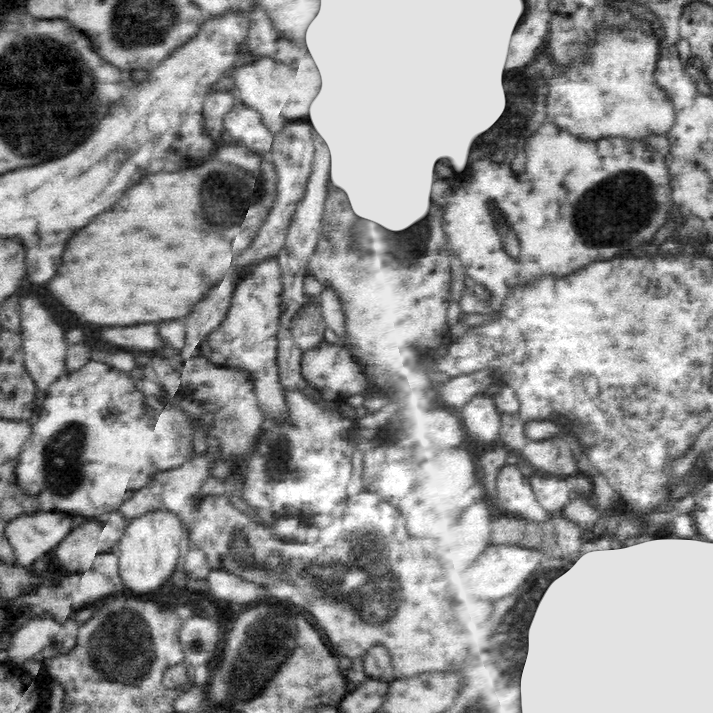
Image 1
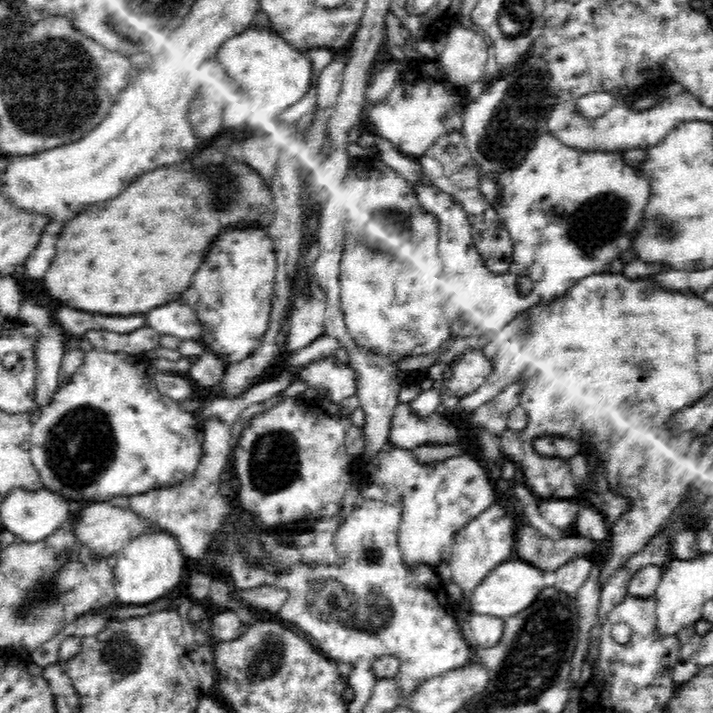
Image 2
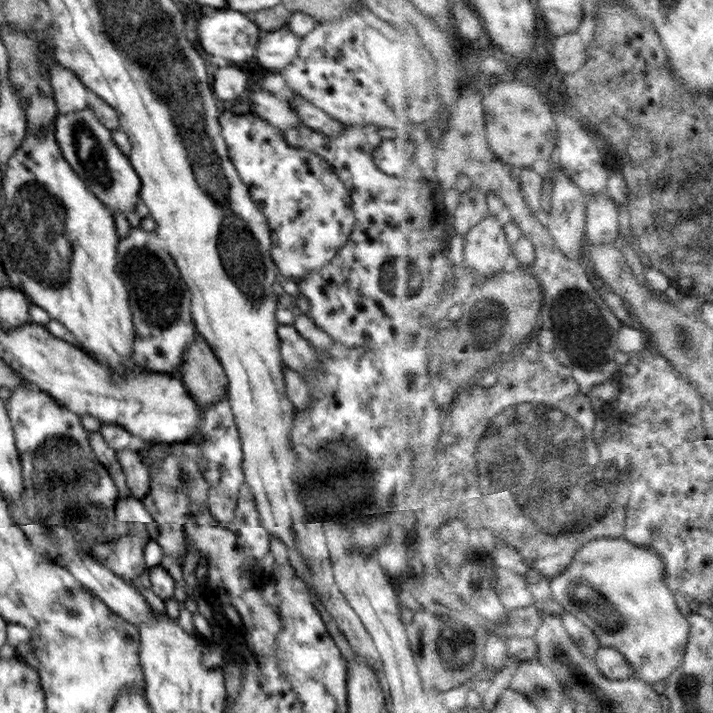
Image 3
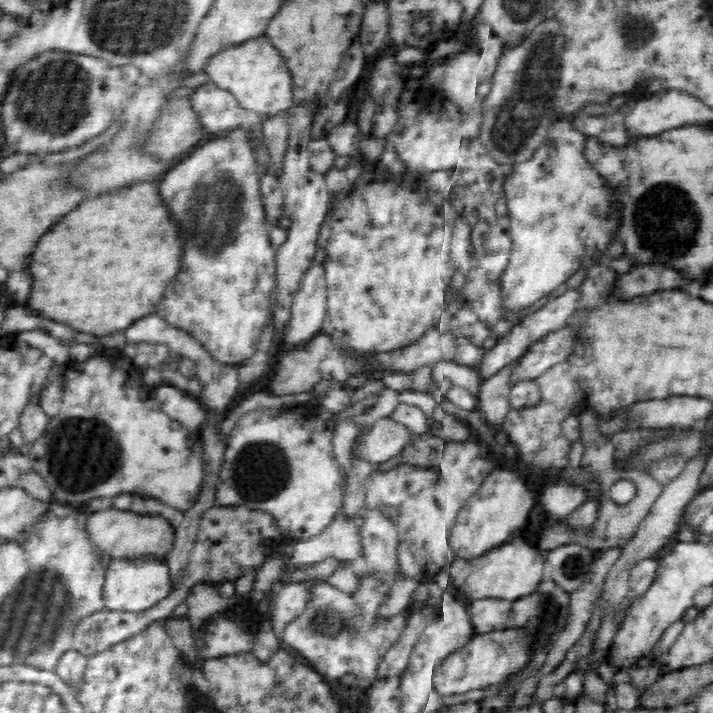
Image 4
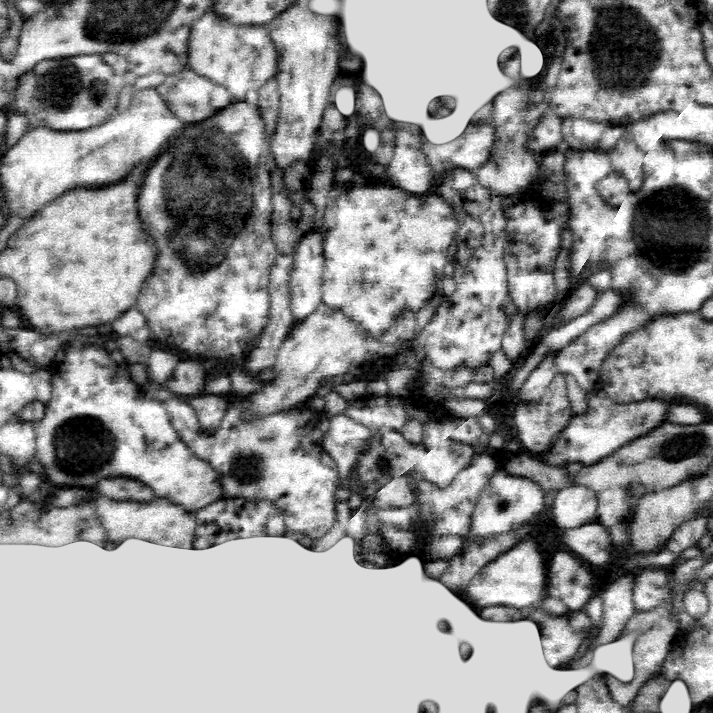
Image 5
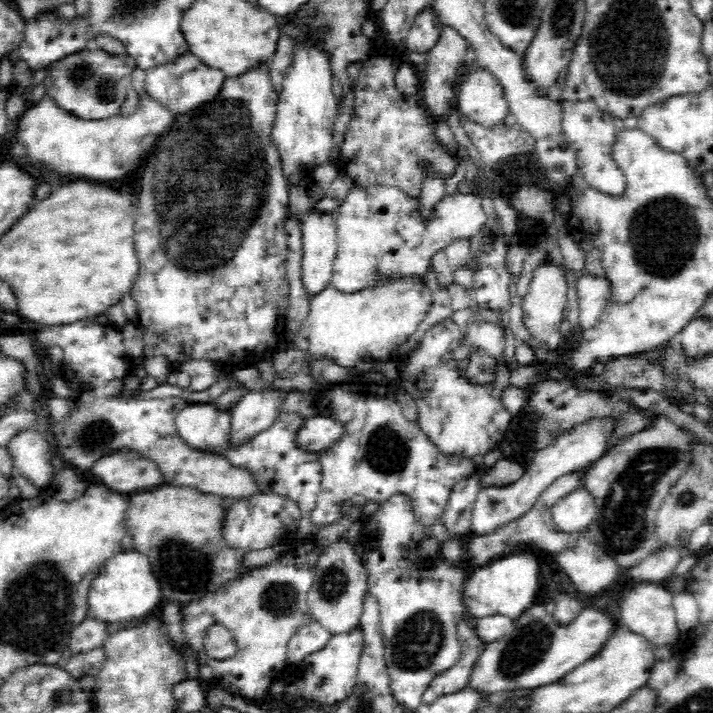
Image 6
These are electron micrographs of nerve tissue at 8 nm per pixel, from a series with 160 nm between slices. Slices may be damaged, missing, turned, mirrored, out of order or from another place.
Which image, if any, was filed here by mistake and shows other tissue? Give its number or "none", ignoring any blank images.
3

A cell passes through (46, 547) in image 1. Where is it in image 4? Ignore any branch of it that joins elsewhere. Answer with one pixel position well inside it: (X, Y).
(12, 512)

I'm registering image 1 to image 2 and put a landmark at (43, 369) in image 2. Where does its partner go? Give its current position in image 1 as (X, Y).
(37, 383)

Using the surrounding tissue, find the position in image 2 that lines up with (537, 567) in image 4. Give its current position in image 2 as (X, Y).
(540, 583)

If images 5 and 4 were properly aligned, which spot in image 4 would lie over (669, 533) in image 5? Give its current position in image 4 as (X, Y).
(663, 528)

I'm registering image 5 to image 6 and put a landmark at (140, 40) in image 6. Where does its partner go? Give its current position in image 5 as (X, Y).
(133, 48)

